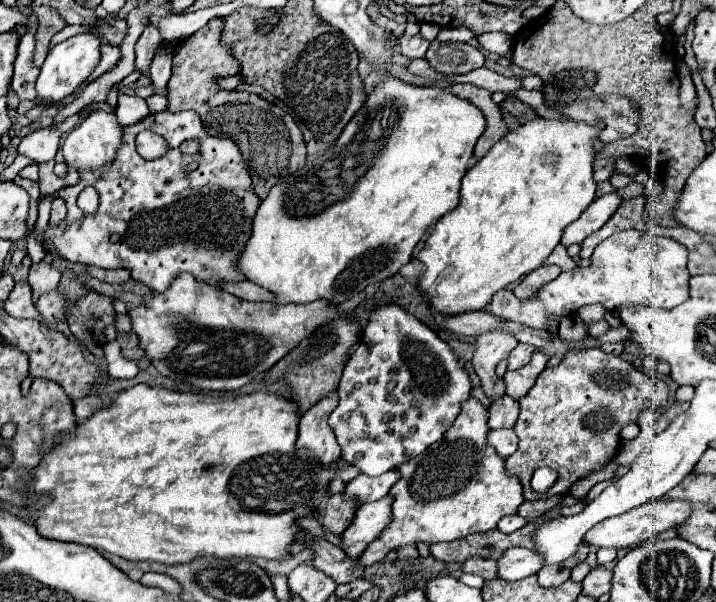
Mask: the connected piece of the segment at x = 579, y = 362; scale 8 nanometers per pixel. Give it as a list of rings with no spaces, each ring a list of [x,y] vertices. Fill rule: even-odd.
[[[581,348],[575,352],[571,350],[563,356],[563,360],[557,366],[545,368],[537,376],[537,382],[527,392],[527,396],[519,400],[521,414],[513,428],[515,434],[519,436],[519,448],[513,456],[505,460],[505,470],[509,476],[519,478],[519,482],[523,484],[525,500],[569,494],[575,482],[601,470],[607,462],[613,460],[621,444],[619,432],[625,424],[637,422],[639,414],[647,408],[667,408],[667,398],[669,398],[669,388],[661,378],[649,378],[641,370],[635,370],[627,360],[613,354],[605,354],[601,348]],[[541,466],[547,466],[557,472],[555,486],[545,494],[537,494],[529,486],[533,472]]]

